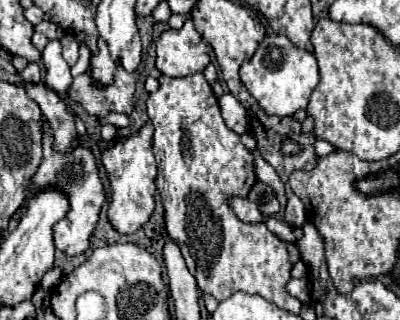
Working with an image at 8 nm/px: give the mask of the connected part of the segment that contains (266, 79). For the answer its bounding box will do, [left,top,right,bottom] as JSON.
[240,35,320,115]

